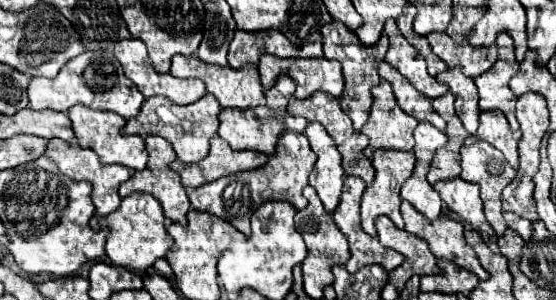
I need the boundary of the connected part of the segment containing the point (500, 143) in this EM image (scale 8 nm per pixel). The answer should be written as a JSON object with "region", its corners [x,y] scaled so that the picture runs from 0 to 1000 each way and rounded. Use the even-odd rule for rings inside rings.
{"region":[[[867,370],[863,377],[863,423],[856,437],[856,463],[878,470],[892,497],[906,510],[914,543],[932,563],[932,470],[935,470],[935,437],[917,437],[910,390],[903,370]]]}

